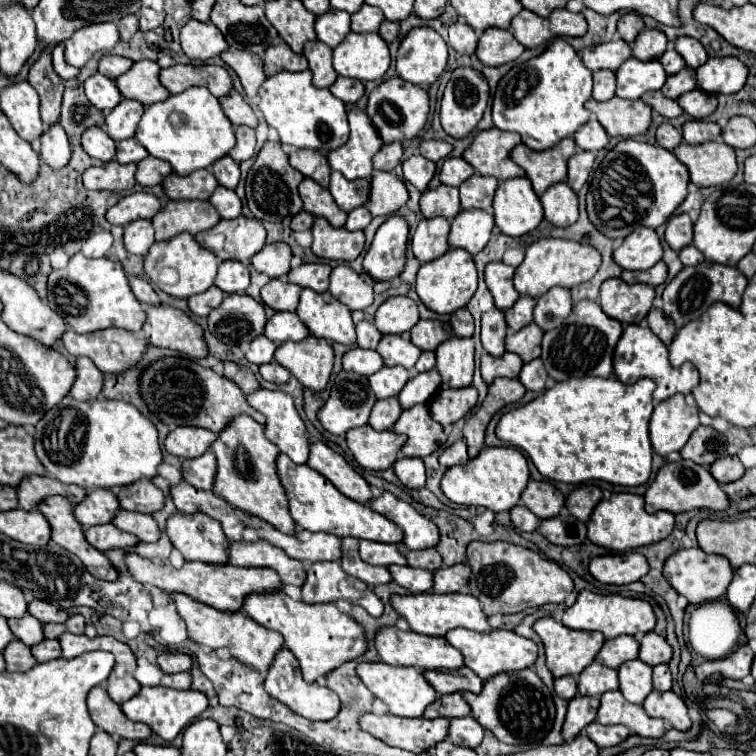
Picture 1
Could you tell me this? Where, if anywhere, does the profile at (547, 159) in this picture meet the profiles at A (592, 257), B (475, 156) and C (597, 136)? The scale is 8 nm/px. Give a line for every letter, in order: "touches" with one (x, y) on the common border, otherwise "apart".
A: apart
B: touches (516, 162)
C: touches (575, 143)

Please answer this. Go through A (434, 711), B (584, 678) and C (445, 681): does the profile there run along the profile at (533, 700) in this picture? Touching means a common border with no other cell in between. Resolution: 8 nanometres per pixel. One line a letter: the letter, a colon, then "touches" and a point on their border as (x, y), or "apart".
A: touches (466, 702)
B: apart
C: touches (473, 692)

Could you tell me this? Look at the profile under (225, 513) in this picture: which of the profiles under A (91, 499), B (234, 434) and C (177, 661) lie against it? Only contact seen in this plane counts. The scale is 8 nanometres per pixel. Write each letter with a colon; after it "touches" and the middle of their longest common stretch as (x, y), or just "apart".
A: apart
B: touches (225, 500)
C: apart

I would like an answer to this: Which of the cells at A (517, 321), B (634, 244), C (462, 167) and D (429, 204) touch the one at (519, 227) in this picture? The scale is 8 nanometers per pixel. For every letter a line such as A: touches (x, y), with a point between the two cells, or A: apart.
A: apart
B: apart
C: apart
D: apart

